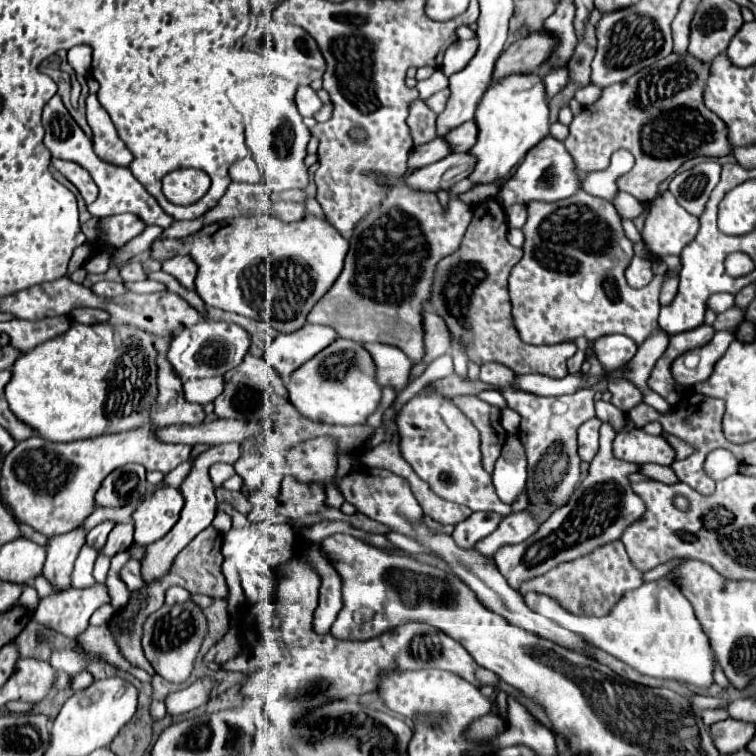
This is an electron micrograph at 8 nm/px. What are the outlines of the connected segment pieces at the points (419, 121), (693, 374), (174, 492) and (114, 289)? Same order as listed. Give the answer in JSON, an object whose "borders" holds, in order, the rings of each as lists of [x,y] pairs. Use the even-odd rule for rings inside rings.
{"borders":[[[[416,99],[410,103],[410,115],[406,119],[410,127],[410,135],[414,139],[414,145],[424,145],[432,139],[436,139],[436,113],[426,107],[424,101]]],[[[736,329],[732,331],[717,331],[712,340],[704,347],[694,351],[686,351],[684,355],[672,361],[672,377],[682,387],[692,387],[694,383],[706,381],[716,365],[716,361],[724,355],[728,345],[736,339]]],[[[174,487],[156,489],[138,505],[138,509],[132,515],[136,525],[134,541],[140,545],[150,545],[162,539],[178,521],[182,505],[184,499],[178,489]]],[[[100,281],[92,287],[92,291],[100,297],[116,297],[126,293],[126,287],[122,283],[114,283],[114,281]]]]}

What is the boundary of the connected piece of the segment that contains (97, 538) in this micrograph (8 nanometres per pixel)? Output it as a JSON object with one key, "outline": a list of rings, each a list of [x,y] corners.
{"outline":[[[104,521],[104,523],[96,525],[94,529],[90,529],[90,531],[88,531],[88,535],[86,535],[86,545],[94,547],[96,551],[102,551],[102,549],[104,549],[104,545],[106,545],[108,533],[112,531],[112,527],[114,527],[114,523],[112,523],[112,521]]]}

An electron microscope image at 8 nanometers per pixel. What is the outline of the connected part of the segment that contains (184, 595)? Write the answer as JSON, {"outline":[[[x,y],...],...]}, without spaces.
{"outline":[[[170,587],[166,591],[166,605],[176,605],[182,601],[190,601],[190,593],[182,587]]]}

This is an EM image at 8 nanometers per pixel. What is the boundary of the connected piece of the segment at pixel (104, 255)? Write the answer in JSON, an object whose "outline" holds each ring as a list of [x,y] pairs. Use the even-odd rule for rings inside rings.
{"outline":[[[102,251],[86,263],[85,269],[88,273],[105,273],[110,267],[110,259],[111,253]]]}

